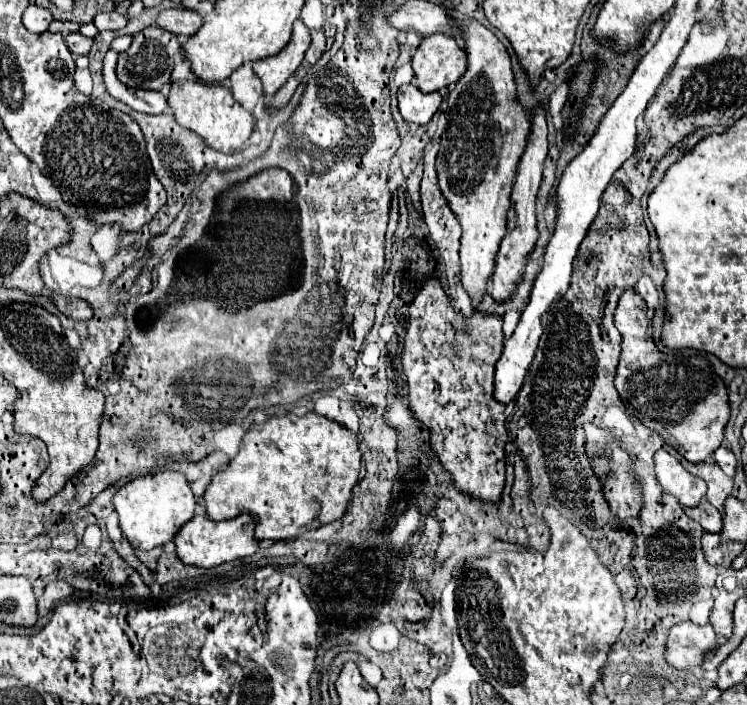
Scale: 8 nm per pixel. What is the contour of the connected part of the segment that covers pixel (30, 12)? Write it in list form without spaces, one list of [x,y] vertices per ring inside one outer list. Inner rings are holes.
[[[28,5],[26,13],[24,13],[24,27],[30,33],[44,33],[48,29],[50,21],[52,21],[52,15],[46,9],[36,7],[36,5]]]

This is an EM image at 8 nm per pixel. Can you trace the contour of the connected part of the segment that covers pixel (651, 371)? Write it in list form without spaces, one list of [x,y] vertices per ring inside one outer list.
[[[634,289],[622,291],[614,325],[622,333],[622,353],[614,383],[628,413],[660,433],[690,463],[708,459],[722,445],[724,425],[730,417],[726,387],[712,371],[708,359],[704,355],[684,357],[680,353],[662,353],[652,339],[646,301]]]

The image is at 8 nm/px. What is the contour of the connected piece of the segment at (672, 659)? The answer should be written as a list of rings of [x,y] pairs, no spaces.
[[[690,621],[678,623],[670,629],[666,639],[666,661],[674,669],[698,667],[704,655],[718,645],[718,635],[710,625],[694,625]]]

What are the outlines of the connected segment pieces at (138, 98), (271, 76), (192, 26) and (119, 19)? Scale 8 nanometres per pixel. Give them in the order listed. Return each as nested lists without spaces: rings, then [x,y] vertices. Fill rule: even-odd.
[[[110,49],[104,57],[104,83],[106,83],[108,93],[114,99],[132,107],[134,111],[142,111],[142,113],[150,113],[150,115],[168,113],[166,97],[160,91],[138,91],[138,89],[130,89],[118,81],[118,77],[114,73],[116,59],[118,59],[118,53],[114,49]]]
[[[296,21],[292,29],[292,39],[286,45],[286,49],[282,49],[282,53],[274,57],[266,57],[254,63],[254,73],[260,77],[264,85],[264,95],[274,95],[288,81],[288,77],[296,73],[308,45],[310,33],[306,25],[302,25],[302,21]]]
[[[166,9],[166,11],[158,13],[156,25],[174,35],[190,37],[200,29],[202,19],[200,19],[200,15],[196,15],[194,11],[188,11],[188,9]]]
[[[118,11],[98,13],[94,17],[94,25],[98,27],[98,31],[104,31],[104,29],[122,29],[126,23],[128,23],[128,19],[124,15],[120,15]]]

